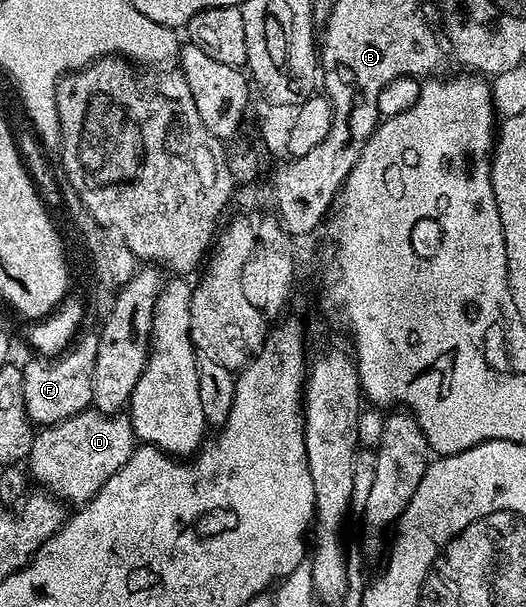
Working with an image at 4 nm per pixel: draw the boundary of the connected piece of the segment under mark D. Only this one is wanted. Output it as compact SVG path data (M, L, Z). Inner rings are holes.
M88 409L52 427L42 428L26 456L25 467L30 478L43 486L40 488L56 498L82 505L100 491L101 485L117 469L125 465L136 446L132 423L126 414L105 415Z

